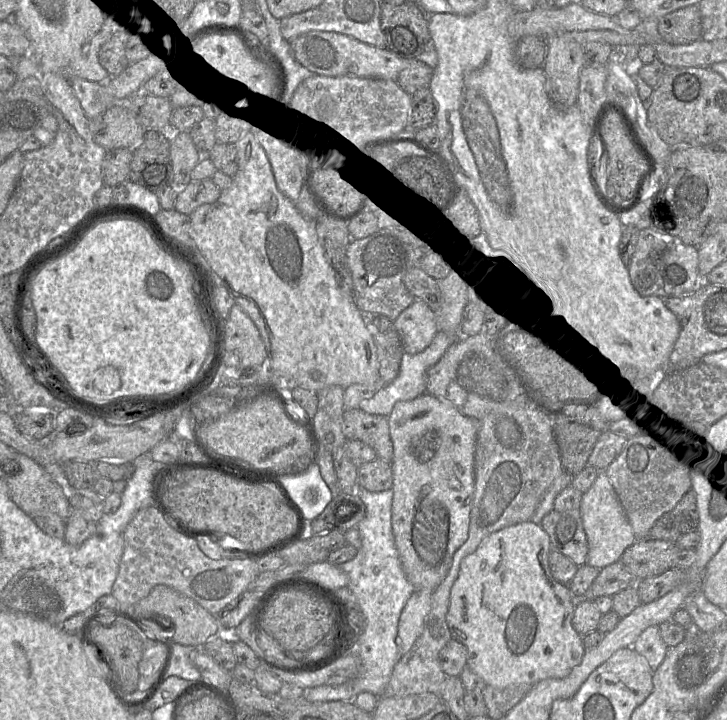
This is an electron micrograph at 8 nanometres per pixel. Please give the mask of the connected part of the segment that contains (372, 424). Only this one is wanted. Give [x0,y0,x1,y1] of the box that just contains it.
[343,409,393,462]

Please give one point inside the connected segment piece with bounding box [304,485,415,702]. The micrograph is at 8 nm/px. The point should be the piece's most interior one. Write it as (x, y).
(376, 578)

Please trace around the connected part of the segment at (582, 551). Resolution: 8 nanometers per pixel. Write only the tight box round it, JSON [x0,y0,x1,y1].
[541,509,588,567]

